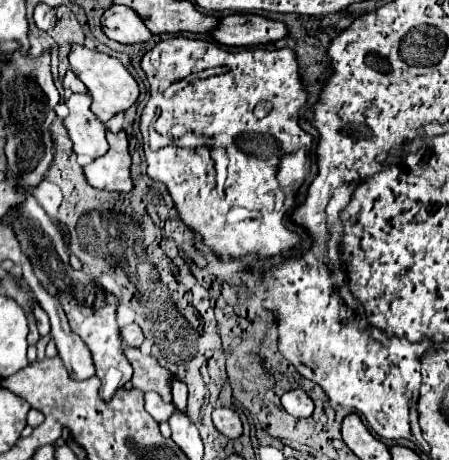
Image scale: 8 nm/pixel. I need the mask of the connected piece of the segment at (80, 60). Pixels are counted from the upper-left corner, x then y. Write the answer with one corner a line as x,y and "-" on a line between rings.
72,45
70,49
70,67
72,71
80,77
80,81
88,87
88,93
92,97
92,113
102,121
106,123
110,117
114,117
116,113
120,111
126,111
130,109
130,105
138,99
138,85
134,81
134,77
124,69
124,65
116,59
116,57
110,57
106,53
100,53
100,51
92,51
92,49
86,49
84,45

